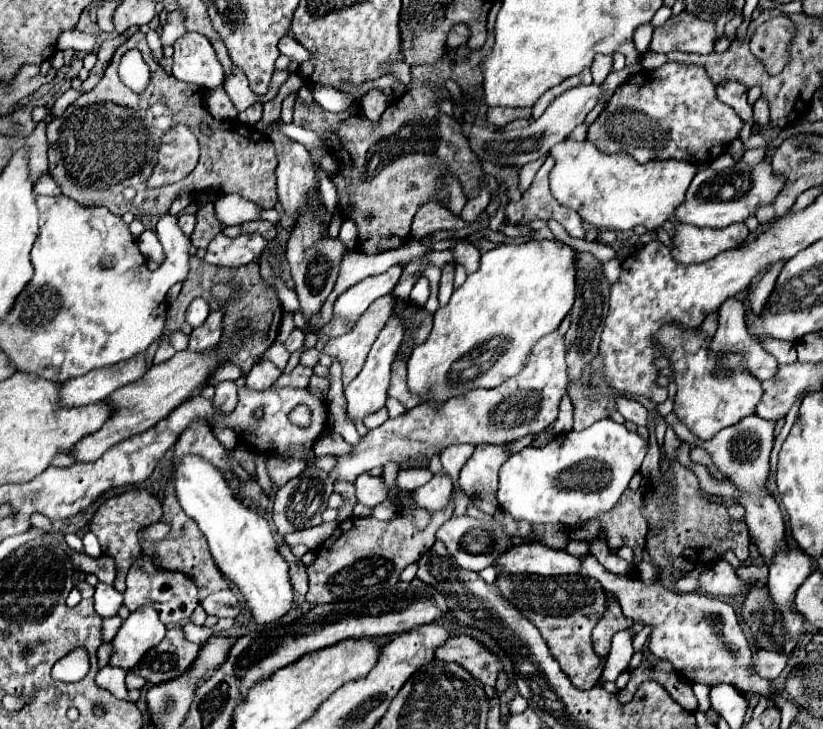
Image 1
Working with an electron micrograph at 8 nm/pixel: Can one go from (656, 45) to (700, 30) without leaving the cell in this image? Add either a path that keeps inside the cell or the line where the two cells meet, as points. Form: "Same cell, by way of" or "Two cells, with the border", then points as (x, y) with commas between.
Same cell, by way of (680, 30)

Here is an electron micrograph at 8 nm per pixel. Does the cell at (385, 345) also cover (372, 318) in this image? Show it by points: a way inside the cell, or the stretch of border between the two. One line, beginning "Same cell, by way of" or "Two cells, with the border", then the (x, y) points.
Two cells, with the border (344, 388), (347, 388), (351, 381), (363, 370), (364, 362), (373, 343), (377, 340), (388, 318), (397, 309)

